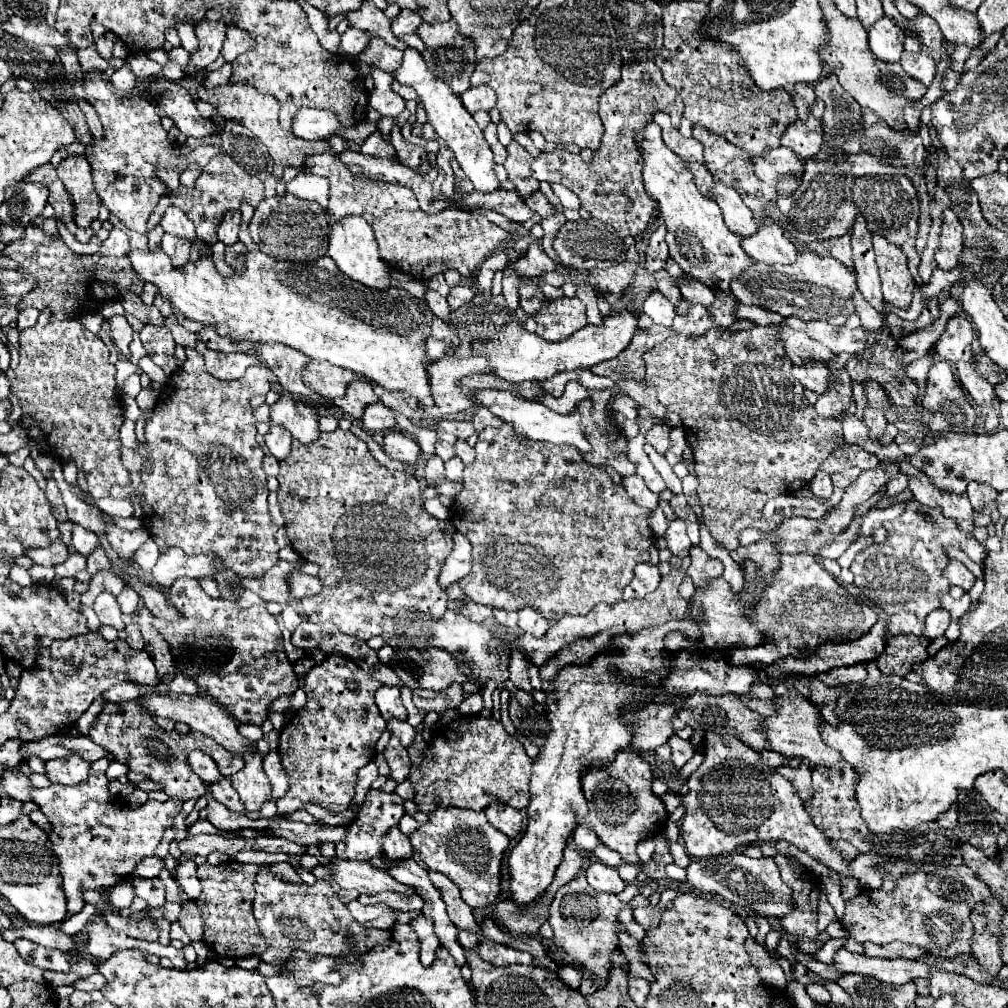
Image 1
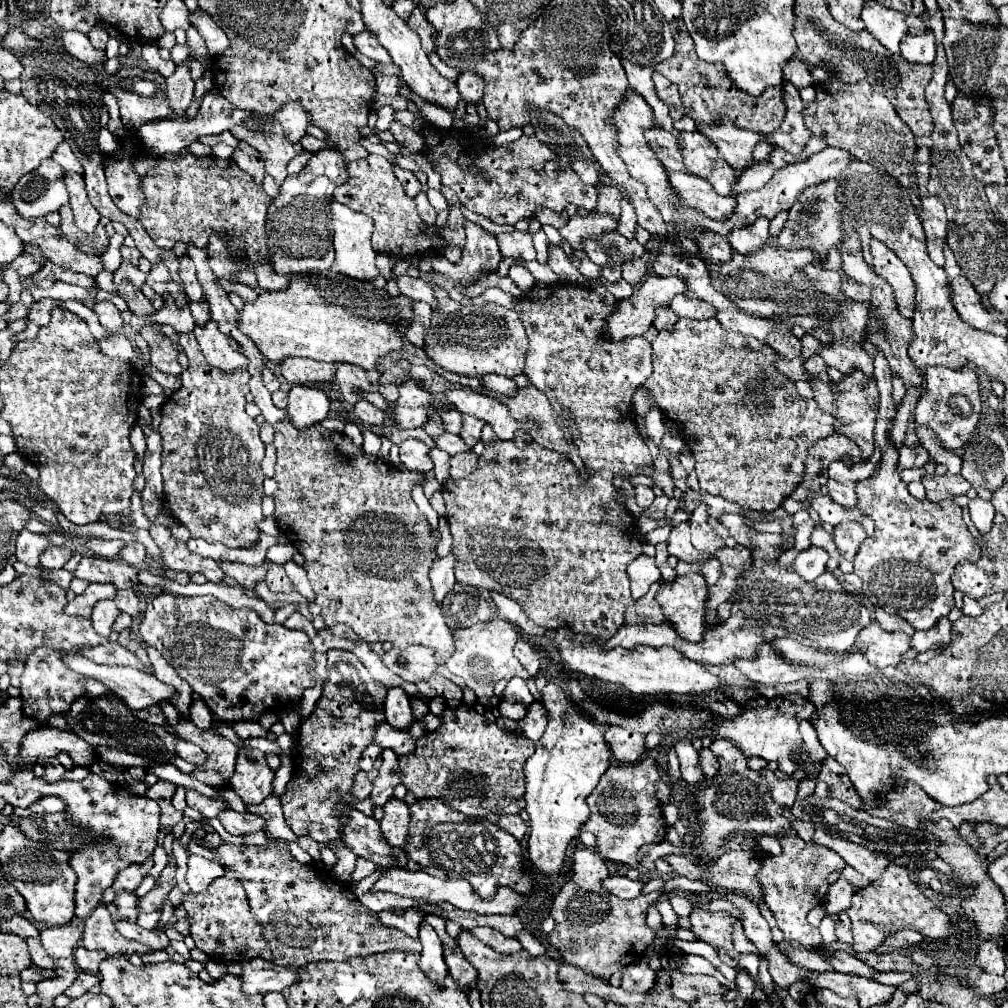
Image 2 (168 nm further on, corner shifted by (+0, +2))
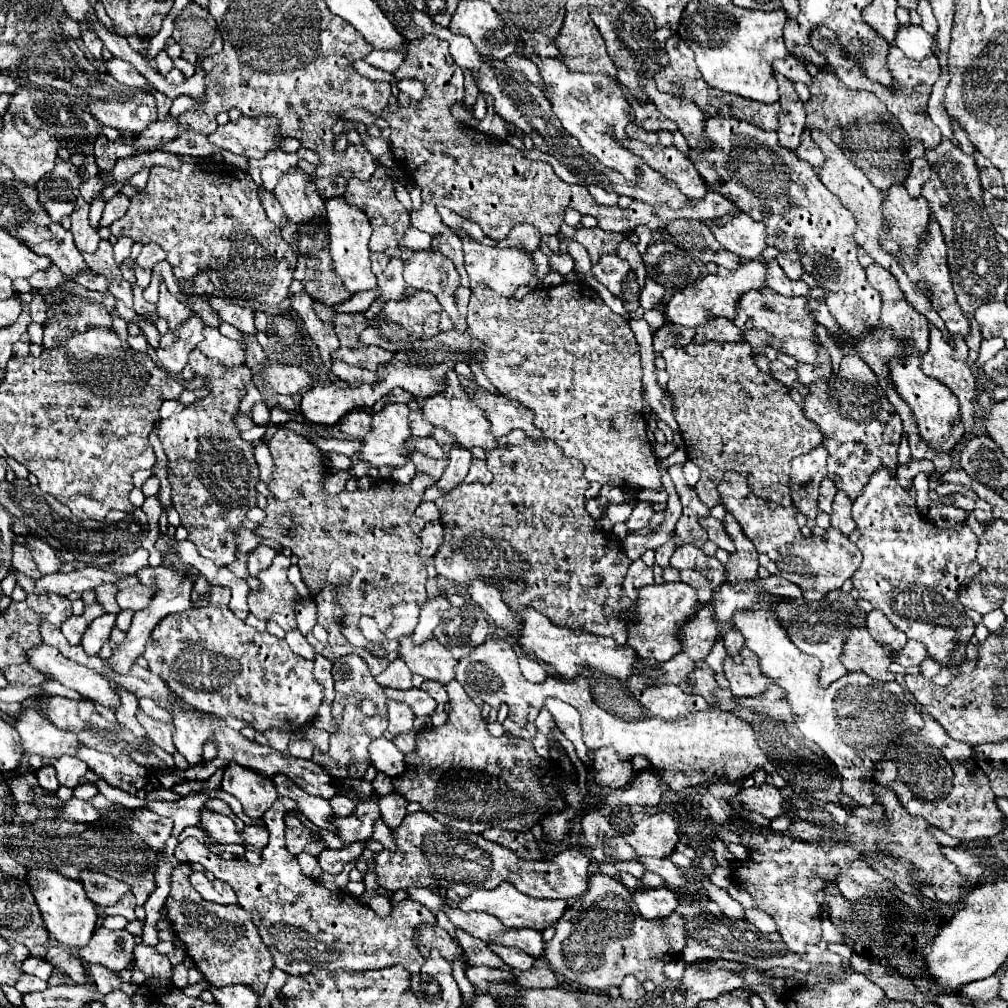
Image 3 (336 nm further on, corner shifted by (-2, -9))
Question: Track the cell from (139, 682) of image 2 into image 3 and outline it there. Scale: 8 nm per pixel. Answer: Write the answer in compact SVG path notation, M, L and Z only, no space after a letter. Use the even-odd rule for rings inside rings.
M39 645L39 647L31 647L31 651L27 651L27 663L37 671L43 673L55 681L59 681L61 685L81 693L83 697L97 701L109 709L119 709L121 701L119 695L109 687L107 677L95 673L93 669L79 665L67 657L63 657L55 647L49 645Z

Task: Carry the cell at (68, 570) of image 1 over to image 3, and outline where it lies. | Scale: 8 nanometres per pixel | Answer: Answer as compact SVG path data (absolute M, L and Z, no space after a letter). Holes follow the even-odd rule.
M27 535L27 537L25 537L25 547L27 547L29 553L33 555L33 559L35 559L35 563L37 563L37 567L39 567L39 571L41 571L43 575L47 575L47 573L57 573L57 571L59 571L61 559L59 559L57 551L55 551L51 545L47 545L45 541L41 541L39 537Z

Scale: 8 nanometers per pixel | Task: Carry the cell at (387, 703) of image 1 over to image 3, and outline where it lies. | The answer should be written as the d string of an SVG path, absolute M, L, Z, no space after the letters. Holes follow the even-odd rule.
M387 701L387 711L389 711L389 733L391 735L399 735L405 731L411 731L413 727L413 711L411 707L407 707L405 703L397 703L397 701Z

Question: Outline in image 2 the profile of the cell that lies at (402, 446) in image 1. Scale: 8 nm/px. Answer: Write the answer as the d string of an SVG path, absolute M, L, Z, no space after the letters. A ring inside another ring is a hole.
M407 438L399 444L401 448L401 462L415 472L429 472L433 462L429 458L429 446L417 438Z

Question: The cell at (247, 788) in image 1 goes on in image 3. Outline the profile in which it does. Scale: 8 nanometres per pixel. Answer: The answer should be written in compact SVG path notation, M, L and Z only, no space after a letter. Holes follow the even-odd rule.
M229 763L225 769L225 777L221 789L237 797L243 805L243 813L259 819L277 799L277 791L271 779L259 775L259 771L251 771L249 767L239 767L237 763Z

